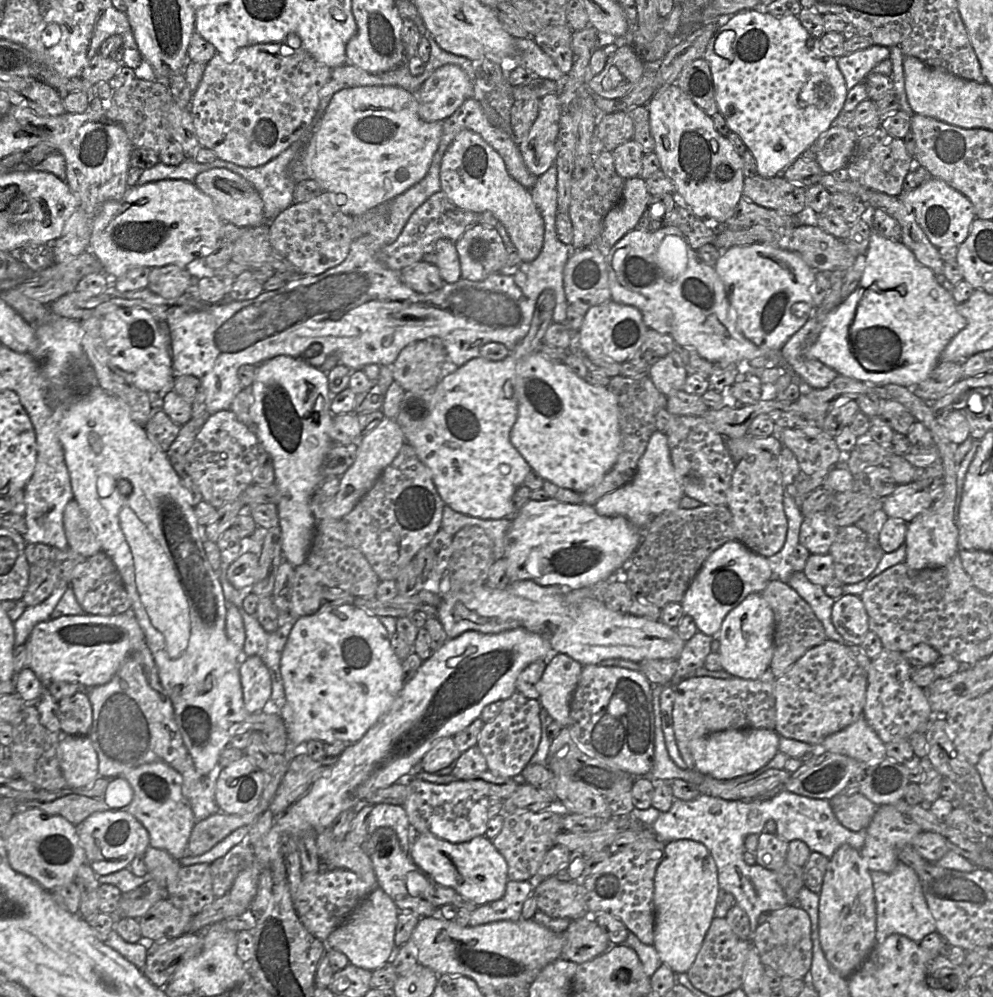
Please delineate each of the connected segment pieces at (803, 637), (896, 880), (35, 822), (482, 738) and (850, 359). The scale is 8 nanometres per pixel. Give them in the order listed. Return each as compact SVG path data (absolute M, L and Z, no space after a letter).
M770 580L761 594L774 615L774 651L768 668L777 678L808 649L823 643L827 637L810 605L788 583Z
M898 862L890 873L870 871L876 905L876 944L882 944L891 934L904 935L916 943L936 931L935 920L929 910L916 872Z
M38 808L16 810L1 836L12 869L35 880L46 890L53 890L75 881L78 868L87 862L85 851L79 842L76 826L62 816L49 815Z
M517 691L503 701L499 714L492 721L484 723L477 741L488 770L503 777L520 778L519 775L530 763L540 743L540 710L538 700L528 699Z
M871 229L865 263L859 285L826 316L808 357L858 381L876 385L898 384L909 388L916 386L936 368L942 352L953 337L966 327L967 321L957 311L957 303L951 294L937 283L933 271L920 263L902 242L886 239Z

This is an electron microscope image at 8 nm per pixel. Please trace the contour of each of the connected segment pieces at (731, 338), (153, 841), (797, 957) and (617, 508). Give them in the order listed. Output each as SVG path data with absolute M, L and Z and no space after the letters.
M676 227L647 232L634 228L617 241L606 256L611 300L637 308L645 325L661 334L671 336L679 347L694 349L711 362L738 363L758 357L767 358L766 367L775 367L781 361L781 351L759 348L745 338L737 328L737 316L730 305L723 282L715 268L704 263L691 248L688 238Z
M153 762L130 769L122 777L130 784L133 798L119 810L134 816L148 831L150 846L168 852L176 860L187 853L192 828L196 822L188 800L183 795L182 777L165 762Z
M797 904L772 911L768 921L757 926L752 943L761 963L771 967L780 977L803 979L808 976L812 962L811 921L808 913Z
M655 431L651 435L646 450L638 462L638 467L632 480L600 498L593 507L597 514L601 516L624 517L644 532L654 518L666 511L678 509L683 497L683 489L677 481L671 461L667 436L663 432Z

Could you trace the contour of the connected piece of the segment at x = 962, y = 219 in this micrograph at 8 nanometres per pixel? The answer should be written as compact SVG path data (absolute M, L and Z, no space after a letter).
M935 177L912 191L902 191L897 197L911 209L929 241L937 248L959 246L963 243L969 235L973 220L976 218L972 202L945 181Z

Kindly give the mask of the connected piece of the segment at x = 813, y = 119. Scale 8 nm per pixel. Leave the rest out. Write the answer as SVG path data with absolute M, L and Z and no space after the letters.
M764 8L739 12L729 17L727 23L714 33L703 58L709 64L712 73L718 112L724 116L730 131L737 133L746 147L752 152L757 161L757 175L763 178L772 178L781 175L789 165L801 157L802 153L833 125L833 121L842 112L848 93L845 79L837 65L837 59L823 50L819 39L814 38L803 27L798 16L794 15L773 16L765 13Z

